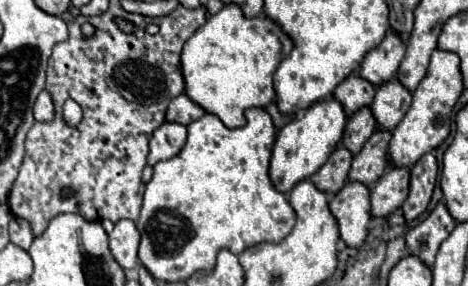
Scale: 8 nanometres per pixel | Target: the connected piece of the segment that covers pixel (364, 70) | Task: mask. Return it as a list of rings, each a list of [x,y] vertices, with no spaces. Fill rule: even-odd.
[[[389,30],[383,42],[365,56],[359,74],[367,82],[373,82],[373,86],[381,86],[395,76],[403,56],[405,56],[405,44],[395,32]]]

